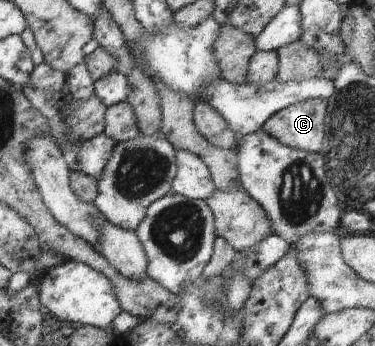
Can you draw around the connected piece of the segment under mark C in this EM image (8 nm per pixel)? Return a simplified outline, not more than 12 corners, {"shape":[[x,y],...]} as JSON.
{"shape":[[327,104],[277,111],[262,129],[281,144],[321,153]]}

